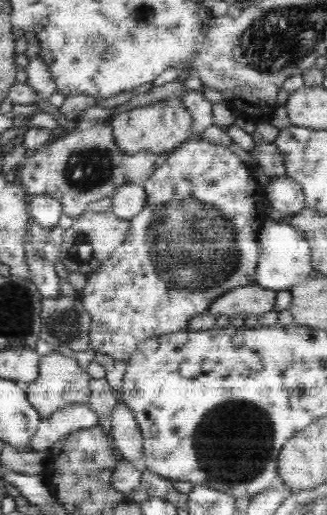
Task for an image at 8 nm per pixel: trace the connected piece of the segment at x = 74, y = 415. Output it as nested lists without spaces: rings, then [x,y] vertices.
[[[71,404],[56,411],[50,418],[41,418],[29,449],[49,450],[62,437],[68,437],[80,428],[91,428],[99,423],[99,415],[88,404]]]

